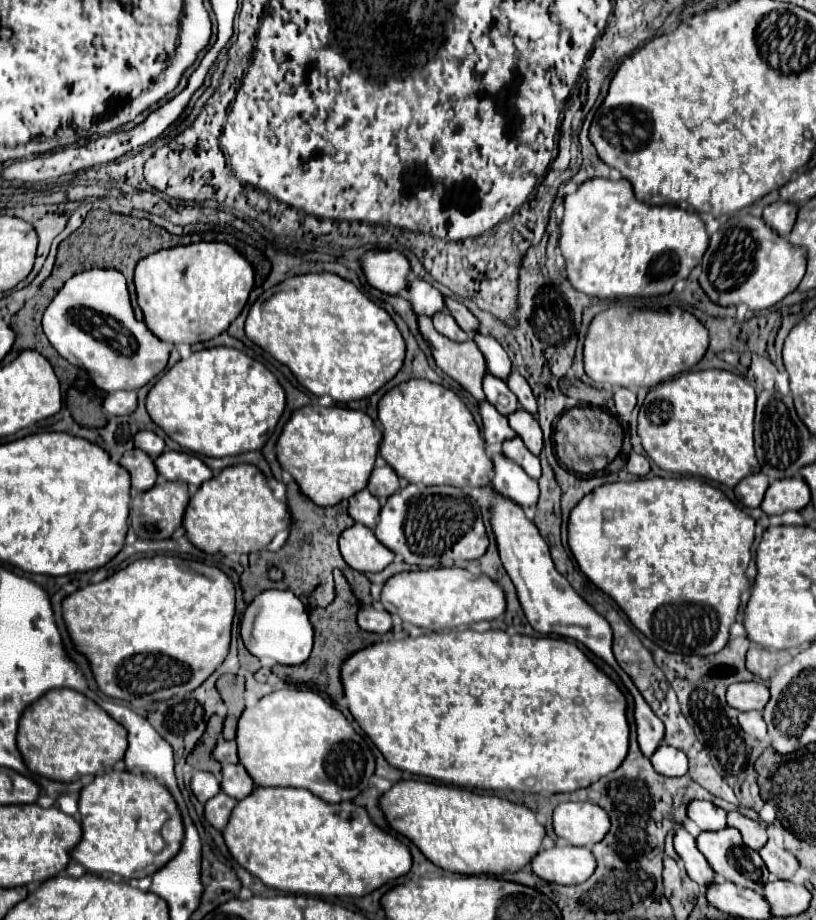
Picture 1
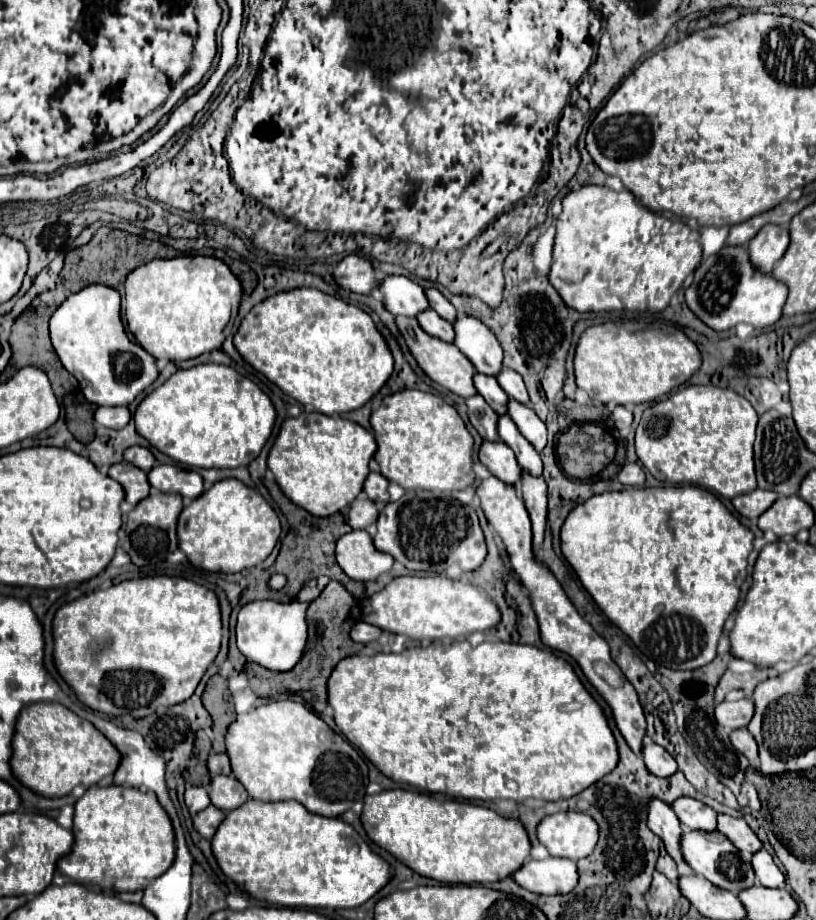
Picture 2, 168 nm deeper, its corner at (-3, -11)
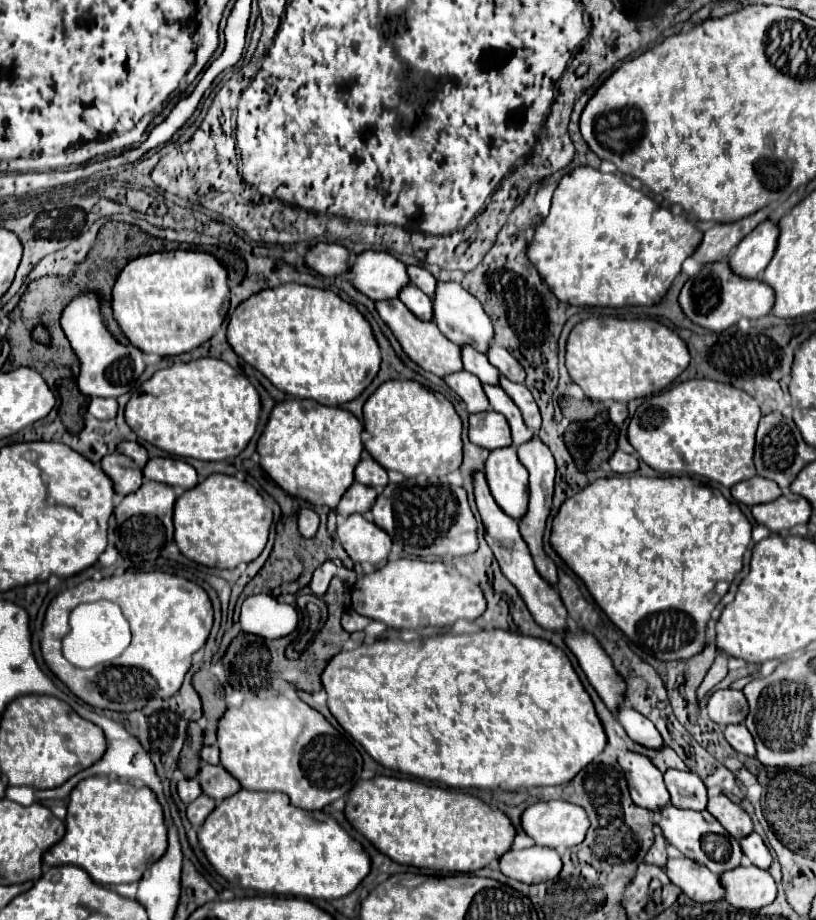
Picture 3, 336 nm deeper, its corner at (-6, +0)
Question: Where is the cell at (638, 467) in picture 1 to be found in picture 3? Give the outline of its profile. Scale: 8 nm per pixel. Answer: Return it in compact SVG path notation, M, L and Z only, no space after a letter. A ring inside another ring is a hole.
M615 451L613 455L611 455L611 459L609 459L609 467L615 471L615 473L633 473L633 471L637 471L637 467L639 467L639 463L637 463L637 459L633 457L633 455L627 455L627 453L623 453L623 451Z

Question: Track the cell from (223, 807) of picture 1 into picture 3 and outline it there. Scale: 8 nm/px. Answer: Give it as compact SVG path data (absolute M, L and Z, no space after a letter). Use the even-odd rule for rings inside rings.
M199 795L193 803L187 805L187 819L195 829L199 829L213 809L215 809L215 801L207 795Z

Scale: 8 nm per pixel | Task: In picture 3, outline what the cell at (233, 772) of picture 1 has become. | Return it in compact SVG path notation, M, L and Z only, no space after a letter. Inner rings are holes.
M203 765L199 769L199 783L207 797L213 797L217 803L235 795L241 787L233 775L229 775L221 765Z

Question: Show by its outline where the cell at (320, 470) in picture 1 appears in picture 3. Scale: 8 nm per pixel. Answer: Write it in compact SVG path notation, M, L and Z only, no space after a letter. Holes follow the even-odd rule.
M289 399L281 401L273 407L267 425L257 441L259 465L263 471L289 495L309 501L311 505L327 505L331 509L337 507L343 493L353 483L353 469L359 463L359 455L363 451L361 441L361 423L355 419L353 413L339 409L339 407L325 407L317 401L309 399Z

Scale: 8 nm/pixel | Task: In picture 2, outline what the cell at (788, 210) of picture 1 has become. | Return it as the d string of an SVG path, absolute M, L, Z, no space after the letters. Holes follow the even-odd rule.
M764 226L750 242L750 260L754 262L754 266L764 272L770 274L774 270L774 264L782 258L782 254L786 252L786 246L790 244L790 232L788 228L782 226Z

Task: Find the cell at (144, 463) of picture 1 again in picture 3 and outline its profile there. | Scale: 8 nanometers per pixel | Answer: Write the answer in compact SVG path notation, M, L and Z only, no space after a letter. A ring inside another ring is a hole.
M113 453L101 459L101 469L105 471L105 475L109 475L109 479L113 481L113 489L115 495L125 497L133 491L137 491L141 487L143 481L143 473L141 469L133 463L133 459Z

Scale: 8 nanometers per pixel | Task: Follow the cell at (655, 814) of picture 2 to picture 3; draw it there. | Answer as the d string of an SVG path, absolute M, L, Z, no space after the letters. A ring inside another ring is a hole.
M625 751L619 757L619 765L625 771L633 803L651 811L657 811L669 803L669 791L663 783L663 773L645 755Z

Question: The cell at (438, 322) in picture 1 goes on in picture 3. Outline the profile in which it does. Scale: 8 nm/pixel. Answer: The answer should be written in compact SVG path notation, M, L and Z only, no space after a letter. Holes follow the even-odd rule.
M405 285L405 287L401 289L399 299L401 299L401 301L405 303L405 307L407 307L413 315L417 315L419 319L423 319L423 321L431 321L431 319L433 319L431 299L429 299L423 291L419 291L417 287Z

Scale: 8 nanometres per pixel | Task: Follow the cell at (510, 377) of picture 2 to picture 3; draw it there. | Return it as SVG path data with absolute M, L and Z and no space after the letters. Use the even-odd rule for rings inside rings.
M491 343L489 351L487 351L487 359L491 365L495 365L499 369L501 375L505 375L507 379L515 381L515 383L523 383L525 381L525 369L521 367L521 363L505 349L499 347L495 343Z

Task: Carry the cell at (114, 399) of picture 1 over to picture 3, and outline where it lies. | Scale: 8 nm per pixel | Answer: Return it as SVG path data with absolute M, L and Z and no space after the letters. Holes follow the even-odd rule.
M91 399L87 411L95 419L113 419L117 415L117 401L115 399Z

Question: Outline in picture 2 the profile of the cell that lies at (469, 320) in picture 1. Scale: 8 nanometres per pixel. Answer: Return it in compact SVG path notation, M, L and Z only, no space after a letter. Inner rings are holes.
M434 288L426 290L426 296L428 296L428 300L430 300L430 308L436 310L444 320L448 320L448 322L452 324L454 318L456 318L456 308L454 308L438 290L434 290Z

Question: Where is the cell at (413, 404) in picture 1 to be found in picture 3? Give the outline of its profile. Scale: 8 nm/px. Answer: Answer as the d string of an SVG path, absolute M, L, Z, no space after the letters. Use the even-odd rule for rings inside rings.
M385 381L365 401L363 419L365 419L363 421L365 431L369 433L369 437L365 441L365 449L385 469L399 471L405 477L417 477L417 475L447 475L447 473L459 469L459 465L461 465L461 459L463 459L463 443L461 443L463 423L461 423L457 411L453 409L451 401L447 401L445 397L435 397L417 381Z

